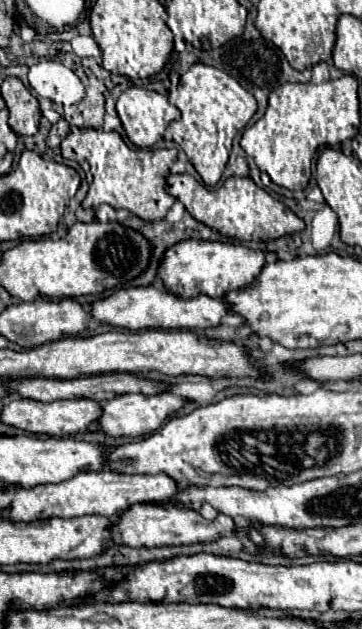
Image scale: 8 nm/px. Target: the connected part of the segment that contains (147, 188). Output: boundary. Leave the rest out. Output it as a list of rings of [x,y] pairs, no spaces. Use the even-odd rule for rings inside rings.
[[[71,129],[67,133],[67,137],[61,141],[60,149],[65,159],[75,159],[87,173],[89,193],[81,203],[85,209],[89,209],[89,207],[97,209],[99,205],[107,203],[115,209],[127,209],[129,213],[133,213],[145,221],[159,221],[159,219],[165,219],[167,211],[175,203],[175,197],[171,197],[165,191],[165,179],[169,175],[171,165],[177,159],[177,149],[129,149],[129,145],[121,139],[119,133],[115,133],[115,131],[105,133],[101,129]]]

